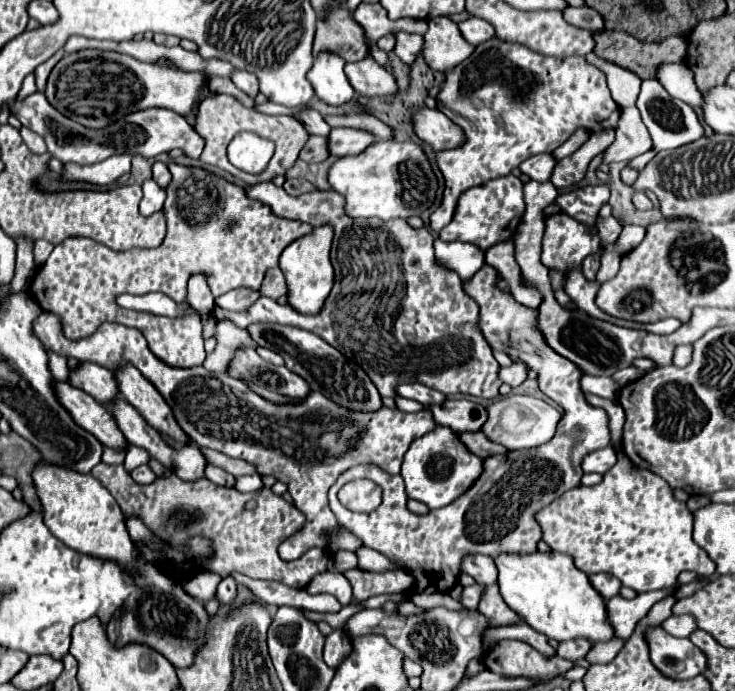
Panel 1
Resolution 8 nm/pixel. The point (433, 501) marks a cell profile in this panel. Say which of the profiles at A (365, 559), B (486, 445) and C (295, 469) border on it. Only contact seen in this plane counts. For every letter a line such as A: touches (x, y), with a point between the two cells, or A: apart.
A: apart
B: touches (468, 448)
C: touches (409, 447)

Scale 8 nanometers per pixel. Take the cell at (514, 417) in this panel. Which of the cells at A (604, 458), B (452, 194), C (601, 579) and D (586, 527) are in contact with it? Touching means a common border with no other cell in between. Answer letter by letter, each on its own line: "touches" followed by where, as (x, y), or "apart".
A: apart
B: apart
C: apart
D: apart

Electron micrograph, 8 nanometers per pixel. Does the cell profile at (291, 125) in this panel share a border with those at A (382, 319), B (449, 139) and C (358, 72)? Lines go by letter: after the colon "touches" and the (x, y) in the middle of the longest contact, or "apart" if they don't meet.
A: touches (259, 182)
B: apart
C: apart

